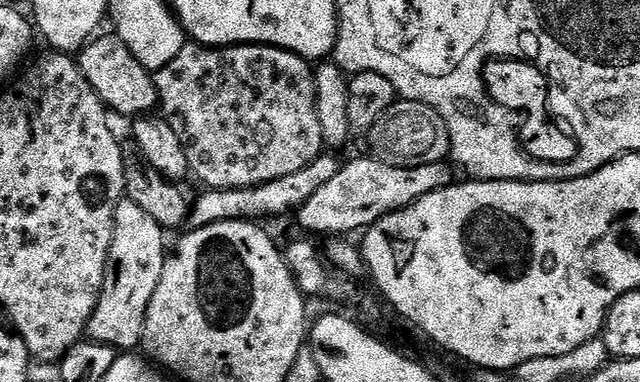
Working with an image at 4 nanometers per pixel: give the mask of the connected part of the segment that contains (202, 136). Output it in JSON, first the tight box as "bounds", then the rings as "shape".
{"bounds":[155,43,326,189],"shape":[[[185,43],[182,51],[166,63],[166,67],[155,70],[156,90],[160,96],[158,102],[159,112],[165,121],[174,127],[174,135],[182,143],[186,151],[186,159],[191,176],[201,181],[201,186],[210,189],[245,189],[261,185],[274,179],[282,179],[286,175],[294,175],[294,171],[302,171],[314,159],[318,159],[325,152],[326,146],[322,139],[322,127],[318,123],[318,107],[316,106],[316,75],[313,66],[305,58],[299,57],[285,49],[279,49],[273,45],[197,45]]]}

